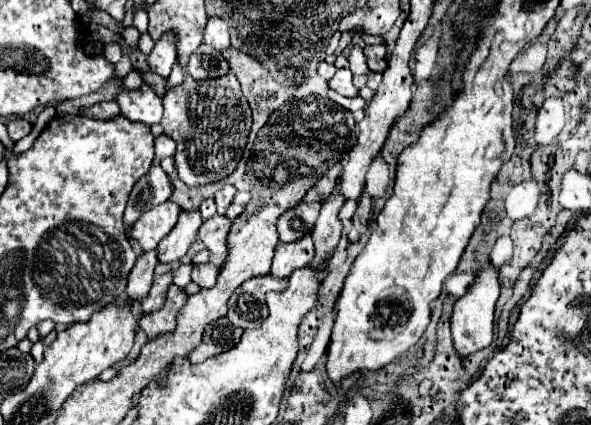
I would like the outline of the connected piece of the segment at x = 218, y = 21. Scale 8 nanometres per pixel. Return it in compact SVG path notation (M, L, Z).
M209 18L207 26L205 26L203 42L207 46L215 48L217 52L229 50L229 46L231 46L231 42L229 42L229 28L227 28L223 18Z

